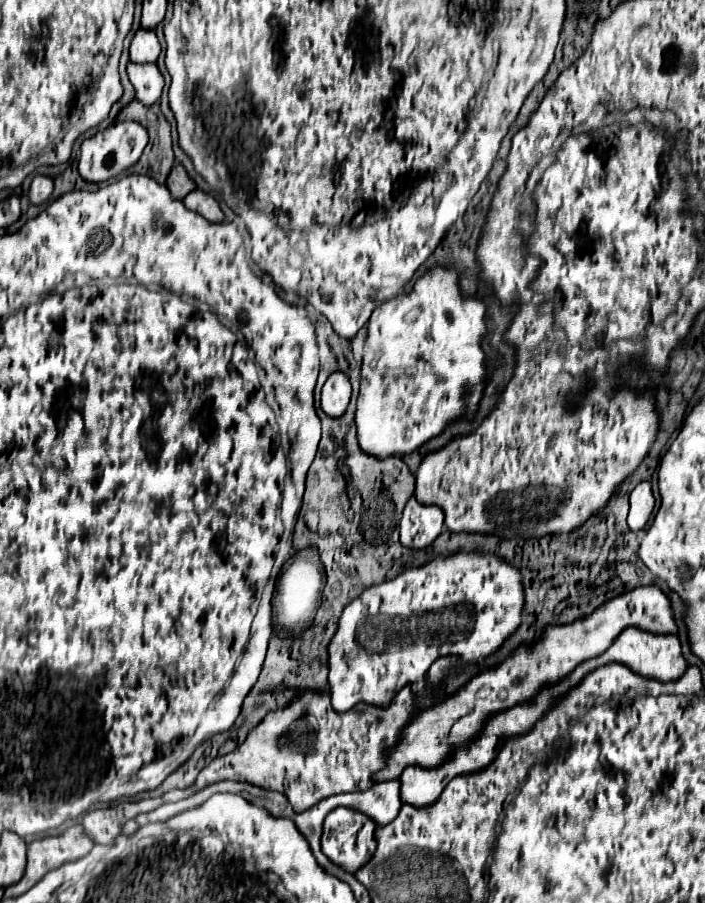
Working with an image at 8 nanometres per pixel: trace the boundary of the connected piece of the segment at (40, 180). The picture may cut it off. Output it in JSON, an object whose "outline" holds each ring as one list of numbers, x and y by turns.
{"outline":[[37,175,27,191,29,205,43,205,49,199,51,191,53,191,53,179,45,175]]}

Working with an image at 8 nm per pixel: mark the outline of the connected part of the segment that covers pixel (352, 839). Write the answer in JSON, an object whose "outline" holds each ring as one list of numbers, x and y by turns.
{"outline":[[337,807,335,811,331,811,327,817,325,817,325,823,323,823,323,837,321,837,321,849,323,853,339,863,343,869,347,869,349,873,355,873,357,869,361,869,375,853,375,823,355,811,355,809,347,809,347,807]]}

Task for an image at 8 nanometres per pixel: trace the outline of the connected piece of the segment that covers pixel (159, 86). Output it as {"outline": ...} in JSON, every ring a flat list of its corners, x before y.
{"outline":[[129,63,127,73,129,73,129,81,135,87,135,97,139,103,143,103,145,107,151,107,153,103,159,101,165,81,163,81,163,75,159,73,157,65]]}

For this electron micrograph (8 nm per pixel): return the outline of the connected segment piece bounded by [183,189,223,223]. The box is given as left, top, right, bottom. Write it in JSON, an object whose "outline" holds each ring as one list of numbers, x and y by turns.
{"outline":[[199,189,191,191,191,193,183,199,183,203,187,205,187,209,203,215,209,223,215,223,215,221,221,223,221,221,223,221,223,213,221,213,221,209,219,209,219,203,217,203,211,195,207,195,207,193,199,191]]}

